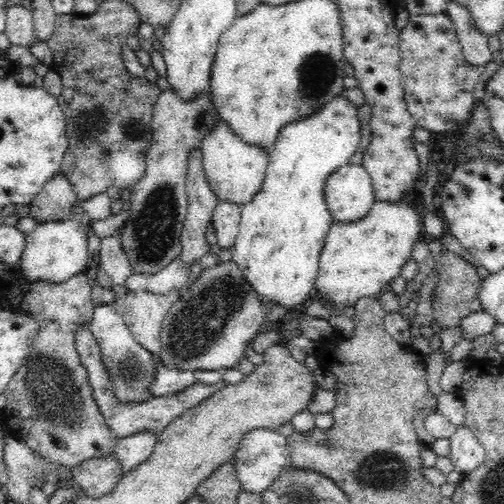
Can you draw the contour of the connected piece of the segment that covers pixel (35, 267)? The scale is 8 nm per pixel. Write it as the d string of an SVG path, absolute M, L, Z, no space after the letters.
M80 200L71 204L67 217L38 223L26 236L26 248L19 262L26 278L32 282L44 280L61 283L86 270L91 264L88 250L88 230L91 223L92 220L80 205Z

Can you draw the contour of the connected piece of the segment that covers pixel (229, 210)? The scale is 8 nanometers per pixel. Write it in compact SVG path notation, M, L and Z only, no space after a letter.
M219 199L212 214L211 225L220 247L231 247L236 240L241 221L241 205L226 199Z

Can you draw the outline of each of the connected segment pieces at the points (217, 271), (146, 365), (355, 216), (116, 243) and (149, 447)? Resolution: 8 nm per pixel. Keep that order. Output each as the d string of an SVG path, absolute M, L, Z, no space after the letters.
M234 261L218 262L216 265L204 269L199 279L191 288L185 289L180 298L172 305L166 314L161 327L161 352L158 356L171 368L183 370L214 370L223 371L238 366L251 340L265 326L270 305L260 299L256 289L248 283L240 267Z
M113 301L96 303L93 306L91 330L94 339L100 346L102 363L113 383L117 398L121 402L144 402L144 400L154 398L148 393L150 390L148 386L154 380L153 371L156 368L156 357L136 343L125 321L116 311Z
M362 165L340 166L324 184L324 201L334 222L360 220L377 201L370 173Z
M116 234L100 240L100 264L114 285L126 284L132 272L130 259L122 248L122 241Z
M152 430L140 431L119 438L114 454L119 457L123 471L127 473L150 458L156 449L158 438L160 438L160 432Z

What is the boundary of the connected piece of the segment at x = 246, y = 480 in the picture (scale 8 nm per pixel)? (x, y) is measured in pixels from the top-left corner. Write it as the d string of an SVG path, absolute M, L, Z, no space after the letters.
M272 428L252 429L242 440L235 453L236 475L242 483L242 489L248 492L262 493L268 490L272 482L278 480L278 476L288 468L289 449L287 436Z

